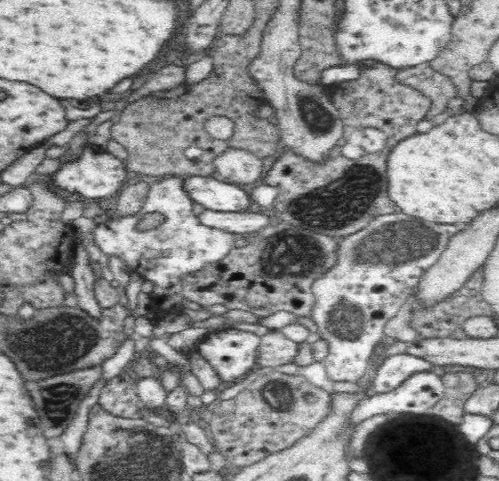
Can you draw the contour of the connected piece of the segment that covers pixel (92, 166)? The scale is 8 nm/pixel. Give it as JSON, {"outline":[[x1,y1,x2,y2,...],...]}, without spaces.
{"outline":[[89,145,76,162,62,168,58,166,53,174,55,183,94,201,111,199,128,183,124,163,107,151,94,151,92,148]]}

